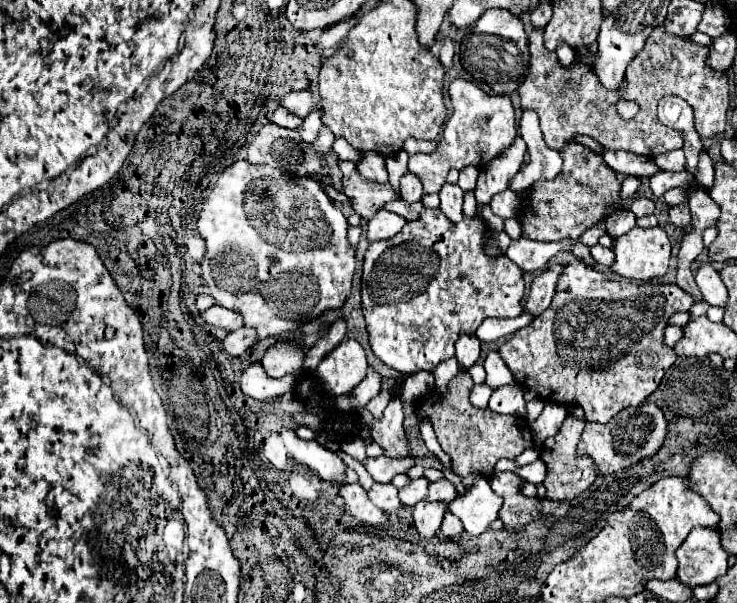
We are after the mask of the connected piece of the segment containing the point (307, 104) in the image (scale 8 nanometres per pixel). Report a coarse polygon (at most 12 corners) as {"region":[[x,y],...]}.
{"region":[[297,91],[281,99],[291,113],[305,117],[313,109],[313,93]]}

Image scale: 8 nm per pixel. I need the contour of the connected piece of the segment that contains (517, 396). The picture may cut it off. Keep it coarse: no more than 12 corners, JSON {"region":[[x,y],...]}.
{"region":[[519,385],[497,387],[489,407],[515,417],[525,415]]}

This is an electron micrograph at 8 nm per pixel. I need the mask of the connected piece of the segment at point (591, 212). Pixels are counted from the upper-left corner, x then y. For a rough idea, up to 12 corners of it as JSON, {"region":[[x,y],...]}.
{"region":[[581,143],[563,173],[531,187],[523,237],[579,237],[619,201],[621,183]]}

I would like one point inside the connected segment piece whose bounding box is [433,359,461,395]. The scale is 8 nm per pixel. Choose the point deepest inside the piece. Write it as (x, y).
(447, 371)

